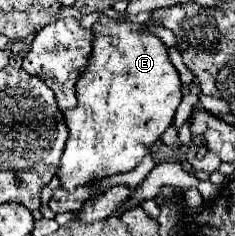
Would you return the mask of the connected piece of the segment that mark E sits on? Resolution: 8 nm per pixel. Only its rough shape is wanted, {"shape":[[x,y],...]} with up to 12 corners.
{"shape":[[104,16],[64,112],[68,192],[134,170],[182,100],[166,46]]}

